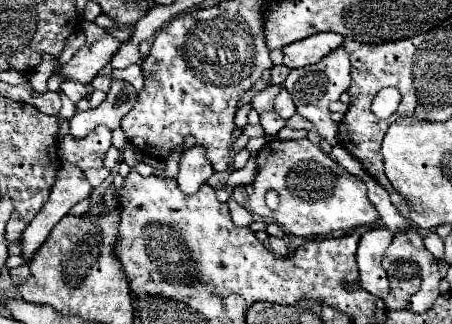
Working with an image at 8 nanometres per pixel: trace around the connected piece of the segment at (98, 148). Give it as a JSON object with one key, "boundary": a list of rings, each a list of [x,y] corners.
{"boundary":[[[99,126],[83,140],[67,134],[59,142],[58,154],[61,161],[71,162],[81,170],[89,170],[89,168],[103,166],[103,158],[109,146],[111,146],[111,130],[107,130],[105,126]]]}

